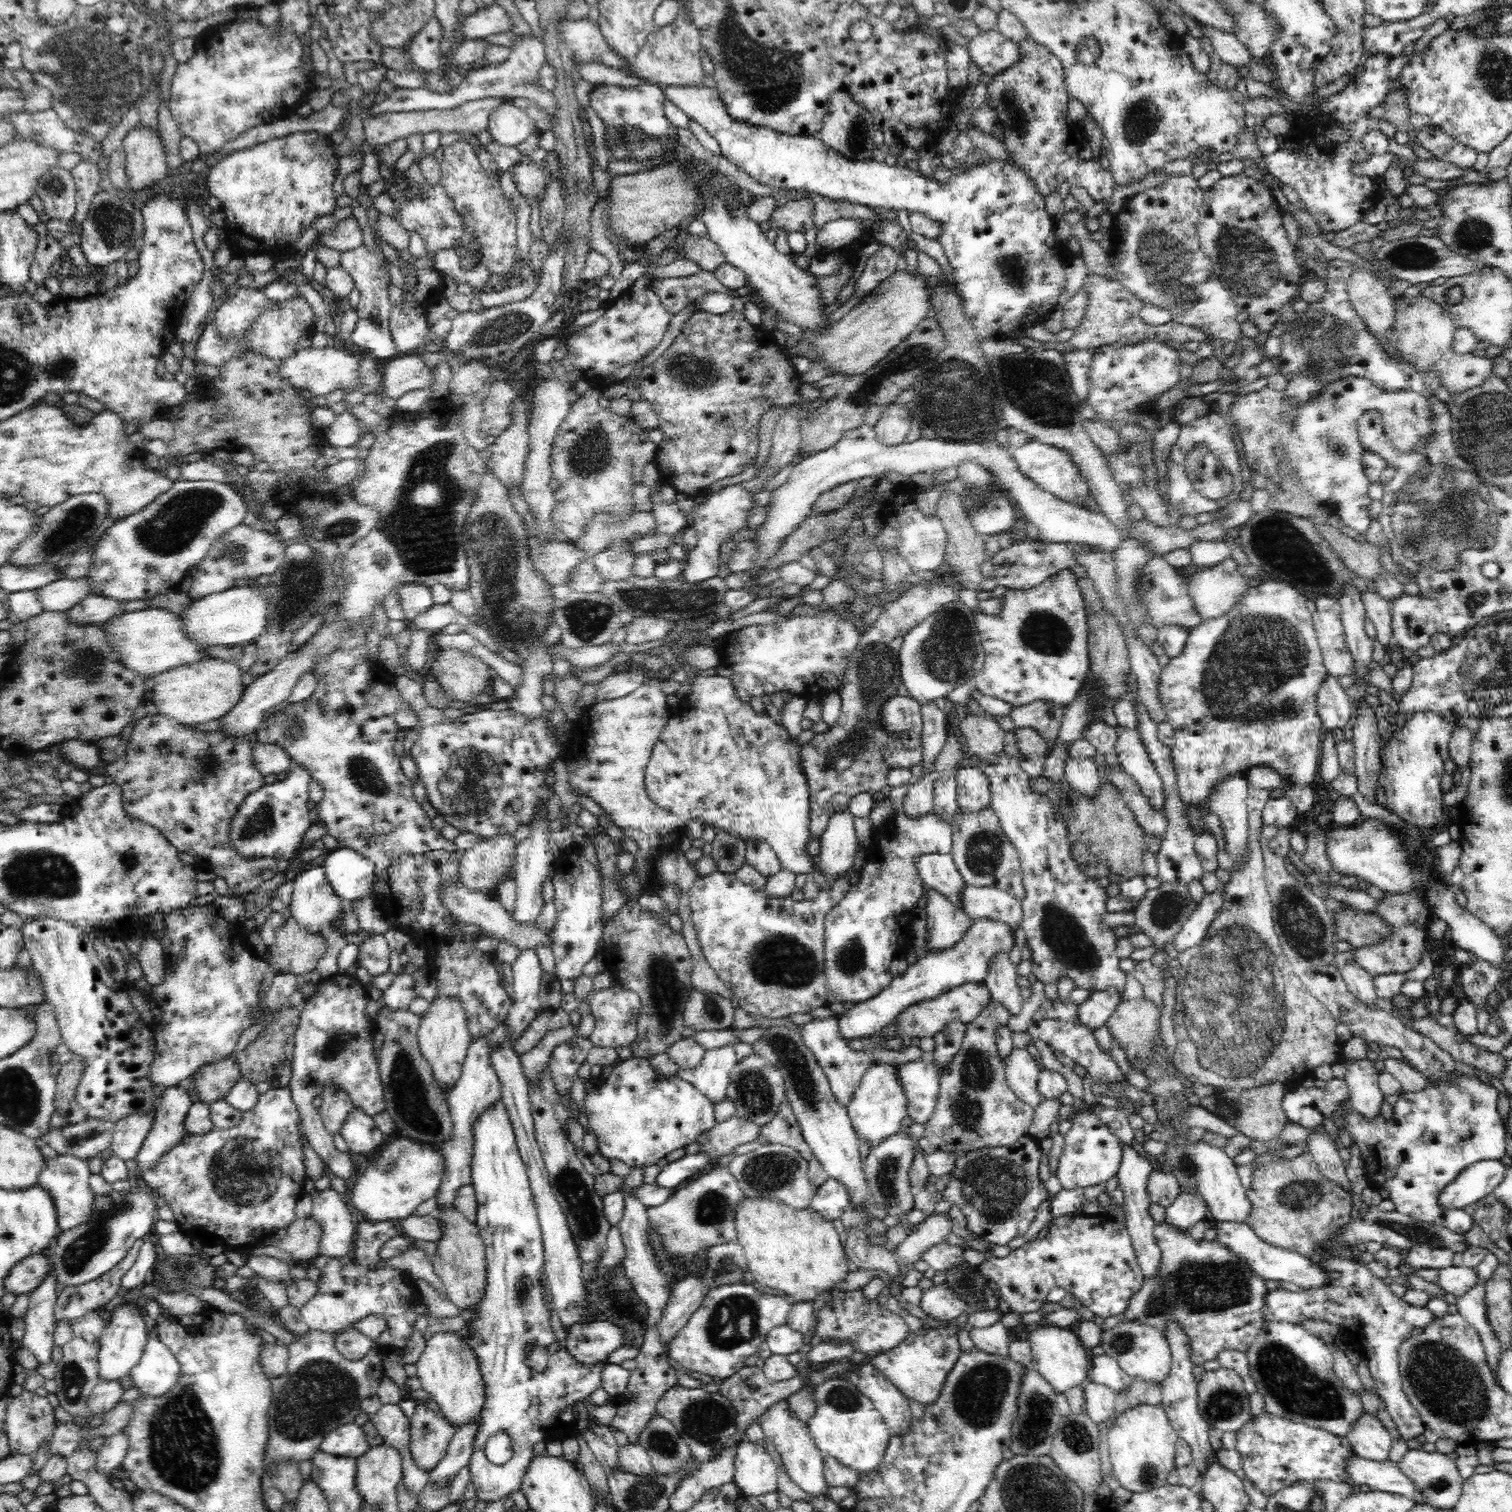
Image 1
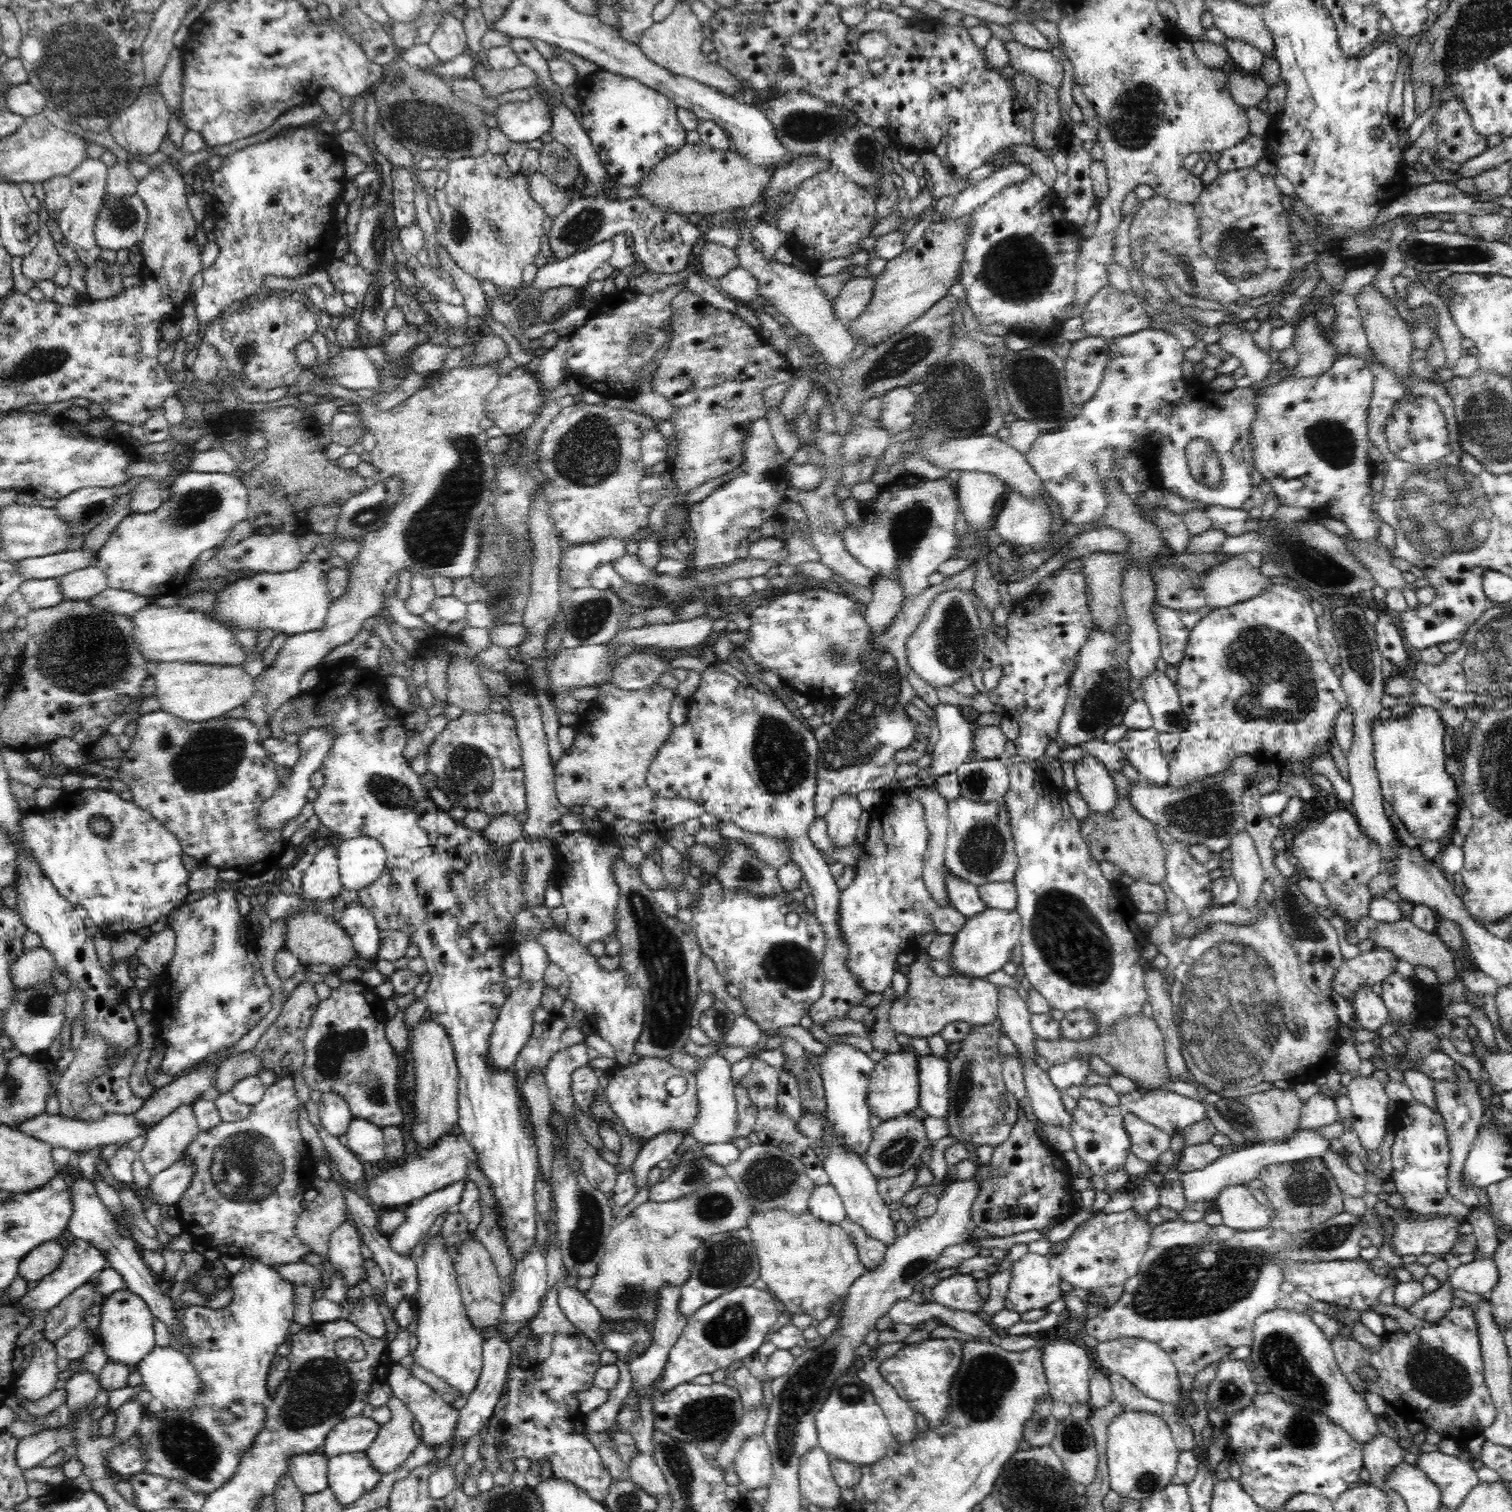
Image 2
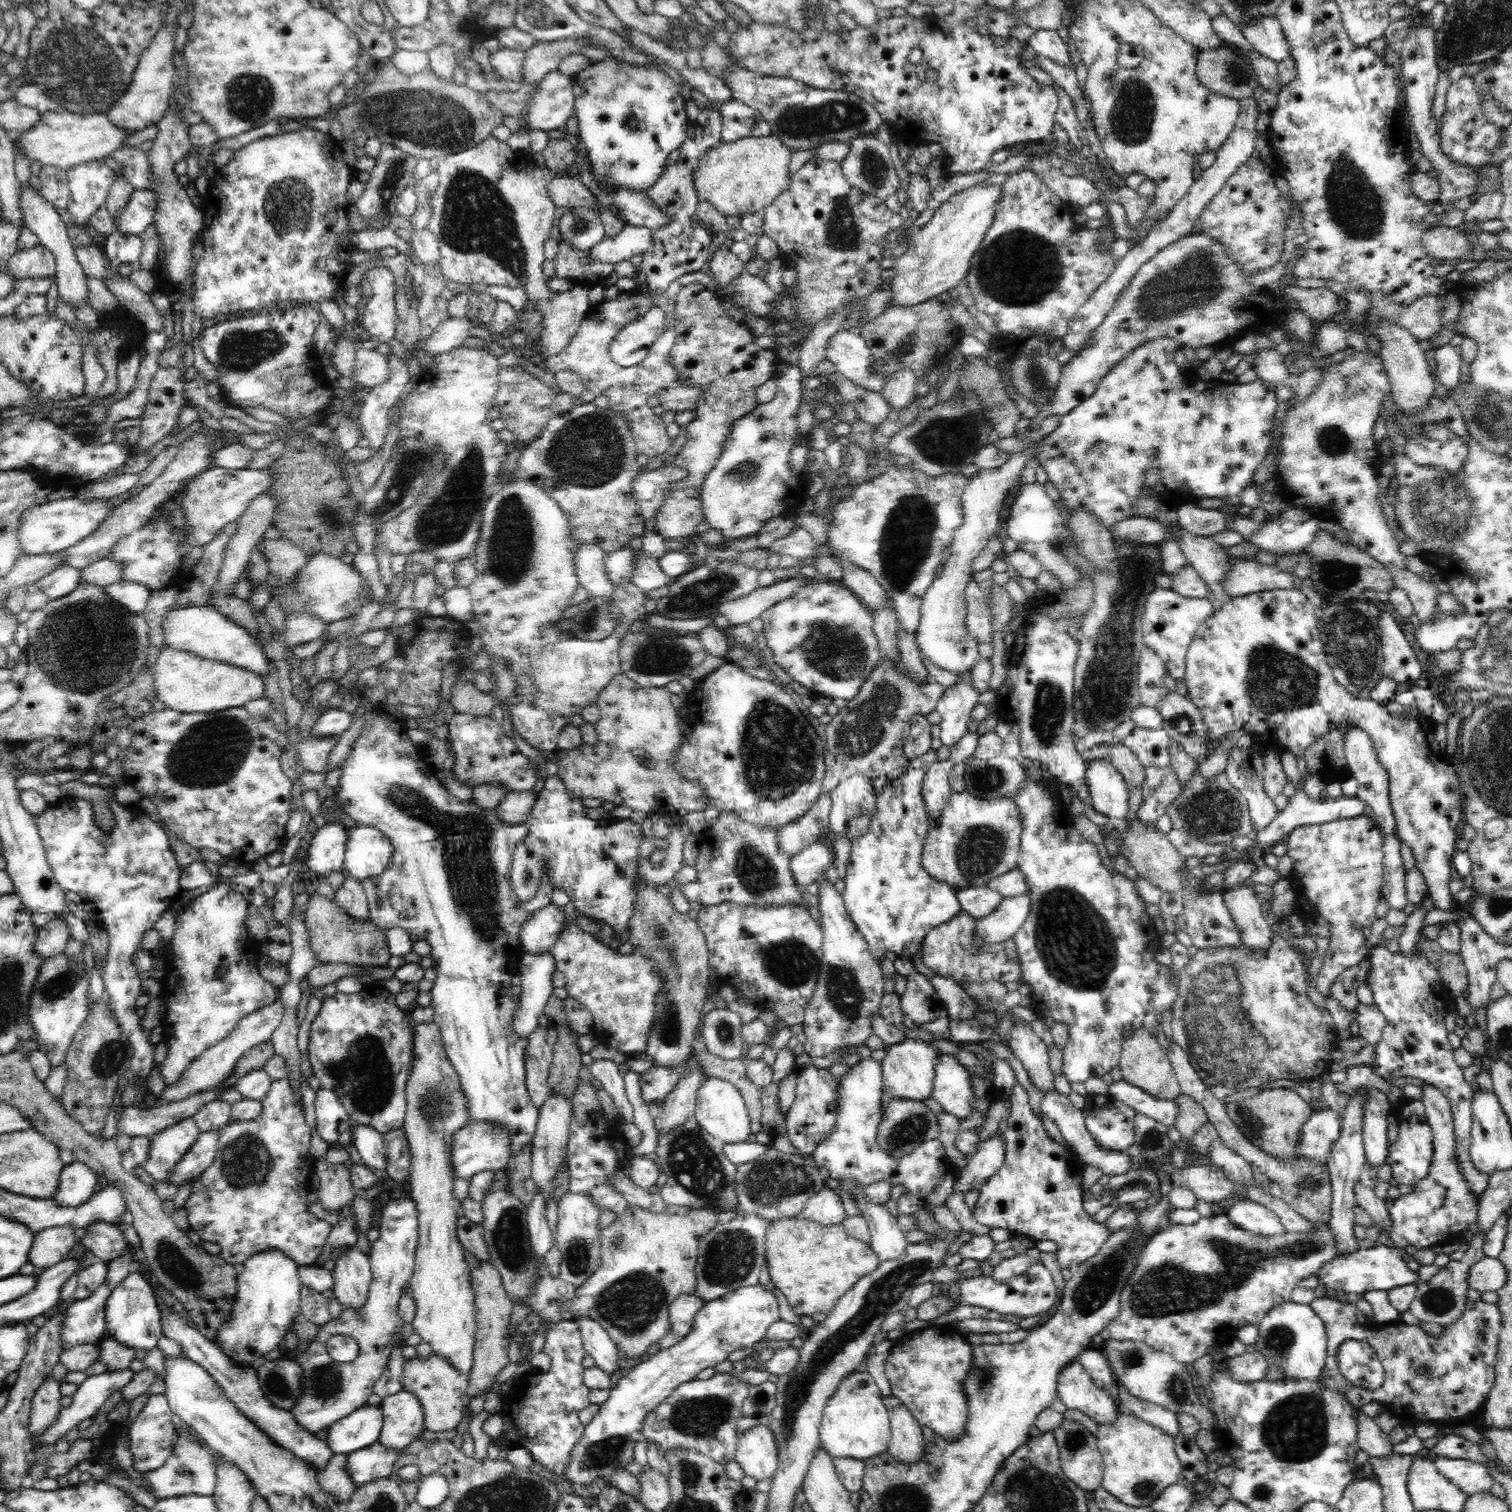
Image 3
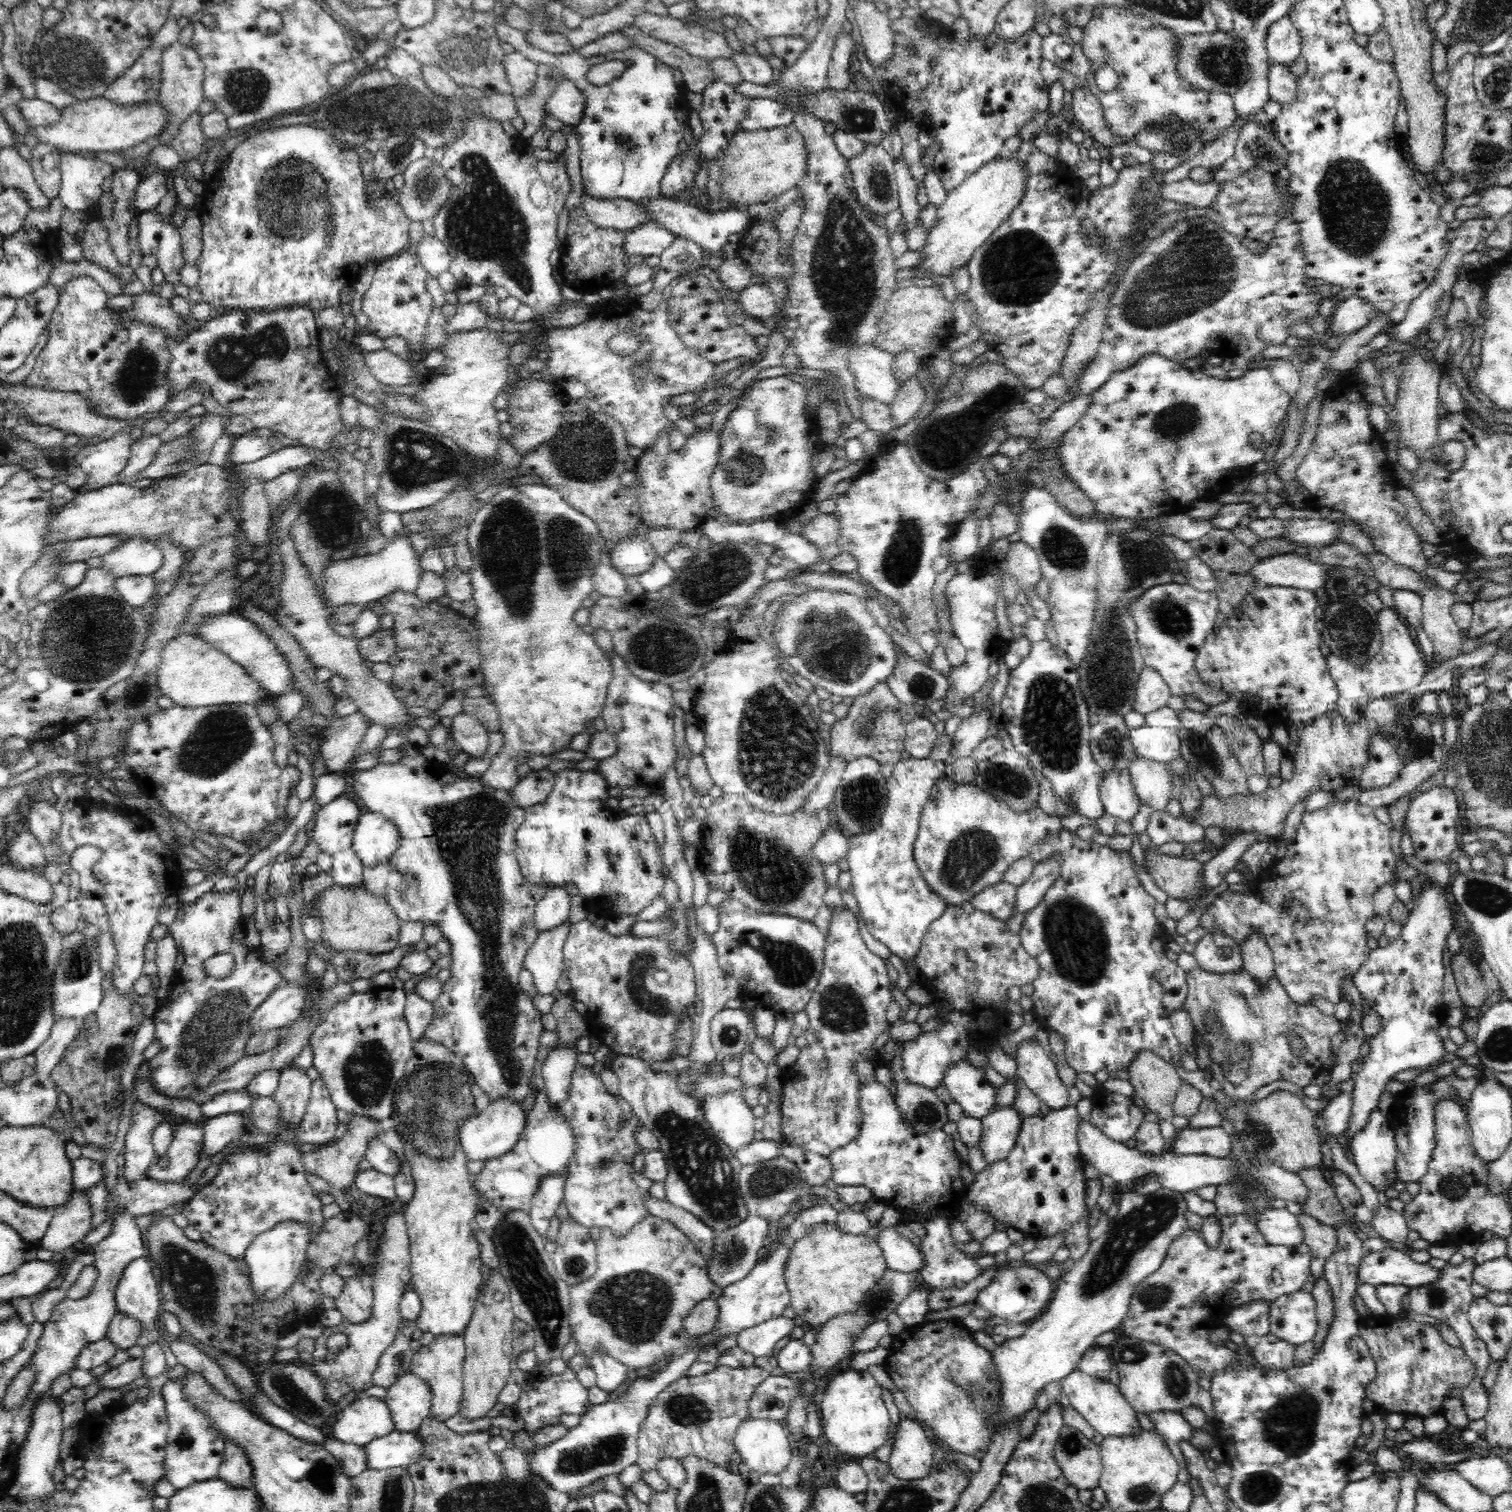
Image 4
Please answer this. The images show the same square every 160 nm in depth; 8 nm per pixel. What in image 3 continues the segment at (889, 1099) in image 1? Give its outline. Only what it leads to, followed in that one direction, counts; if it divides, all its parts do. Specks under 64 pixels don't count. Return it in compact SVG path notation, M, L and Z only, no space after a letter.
M906 1039L904 1042L889 1045L886 1056L881 1063L882 1092L888 1092L892 1098L926 1100L934 1088L935 1067L940 1055L940 1050L922 1040Z

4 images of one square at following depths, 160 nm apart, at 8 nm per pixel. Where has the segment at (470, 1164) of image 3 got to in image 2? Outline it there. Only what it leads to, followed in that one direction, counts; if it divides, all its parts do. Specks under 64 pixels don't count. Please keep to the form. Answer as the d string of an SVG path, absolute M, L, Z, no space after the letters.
M444 1135L430 1150L420 1151L417 1156L405 1158L397 1166L381 1170L378 1175L365 1182L367 1193L380 1211L404 1210L413 1200L440 1190L456 1180L466 1179L468 1164L477 1164L476 1151L464 1135Z

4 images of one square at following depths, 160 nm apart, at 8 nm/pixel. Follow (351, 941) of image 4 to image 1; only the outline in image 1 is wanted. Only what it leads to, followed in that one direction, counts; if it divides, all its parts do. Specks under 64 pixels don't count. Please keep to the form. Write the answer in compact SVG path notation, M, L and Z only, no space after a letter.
M290 917L278 928L273 944L268 947L268 964L275 964L280 974L290 972L302 979L316 969L327 950L326 942L323 932L311 934L302 929L296 919Z

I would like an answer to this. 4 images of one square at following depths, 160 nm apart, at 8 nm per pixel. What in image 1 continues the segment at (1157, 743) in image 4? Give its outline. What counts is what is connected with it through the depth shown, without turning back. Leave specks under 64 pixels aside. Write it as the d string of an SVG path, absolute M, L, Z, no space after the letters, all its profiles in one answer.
M1117 727L1118 739L1112 752L1119 759L1119 766L1140 785L1152 809L1163 808L1164 787L1162 777L1156 770L1148 749L1137 730Z

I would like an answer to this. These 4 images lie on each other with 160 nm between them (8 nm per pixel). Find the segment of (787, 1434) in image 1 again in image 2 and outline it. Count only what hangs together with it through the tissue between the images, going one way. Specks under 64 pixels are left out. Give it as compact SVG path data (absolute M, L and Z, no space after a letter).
M819 1446L803 1457L799 1478L801 1499L824 1510L840 1506L843 1489L835 1482L829 1455Z

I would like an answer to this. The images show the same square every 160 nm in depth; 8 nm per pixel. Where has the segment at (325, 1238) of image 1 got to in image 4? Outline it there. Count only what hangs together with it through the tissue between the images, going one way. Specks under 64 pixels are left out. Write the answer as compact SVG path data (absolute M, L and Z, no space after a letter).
M357 1267L355 1277L344 1278L344 1290L335 1299L336 1309L338 1309L343 1320L352 1324L360 1324L370 1318L373 1306L373 1284L372 1277L368 1269Z

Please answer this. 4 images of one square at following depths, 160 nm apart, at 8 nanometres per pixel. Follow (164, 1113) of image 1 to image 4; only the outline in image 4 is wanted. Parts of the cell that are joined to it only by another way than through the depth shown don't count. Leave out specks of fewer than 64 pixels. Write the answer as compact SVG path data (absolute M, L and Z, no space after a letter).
M187 1121L175 1127L174 1136L170 1140L167 1166L164 1168L157 1162L150 1164L148 1178L163 1183L182 1183L184 1178L196 1168L204 1152L203 1125Z

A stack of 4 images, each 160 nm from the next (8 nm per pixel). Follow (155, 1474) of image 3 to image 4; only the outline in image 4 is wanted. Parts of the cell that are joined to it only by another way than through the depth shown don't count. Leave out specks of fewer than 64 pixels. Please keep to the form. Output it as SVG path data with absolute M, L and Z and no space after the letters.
M176 1377L168 1379L161 1388L161 1398L166 1403L166 1410L168 1412L169 1430L167 1433L167 1448L165 1456L165 1479L177 1490L184 1490L188 1488L190 1484L196 1484L198 1482L206 1482L206 1480L212 1480L212 1478L218 1478L217 1473L220 1466L223 1464L223 1457L227 1441L222 1434L219 1434L209 1416L204 1416L203 1412L195 1404L191 1404L186 1395L184 1395L184 1377Z

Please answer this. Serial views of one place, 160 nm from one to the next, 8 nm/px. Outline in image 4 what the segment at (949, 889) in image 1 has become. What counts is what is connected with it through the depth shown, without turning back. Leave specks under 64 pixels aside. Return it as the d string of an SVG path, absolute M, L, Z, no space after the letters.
M1002 881L994 884L994 886L984 888L982 892L978 892L974 898L970 898L970 903L976 909L990 913L996 919L1007 921L1014 914L1016 892L1016 885Z

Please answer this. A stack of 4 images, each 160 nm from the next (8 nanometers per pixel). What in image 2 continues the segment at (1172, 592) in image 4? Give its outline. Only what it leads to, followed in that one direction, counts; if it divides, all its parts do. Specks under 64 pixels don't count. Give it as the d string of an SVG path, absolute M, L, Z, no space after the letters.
M1152 602L1151 613L1160 633L1161 654L1167 664L1178 666L1184 658L1192 629L1210 612L1210 606L1182 612Z

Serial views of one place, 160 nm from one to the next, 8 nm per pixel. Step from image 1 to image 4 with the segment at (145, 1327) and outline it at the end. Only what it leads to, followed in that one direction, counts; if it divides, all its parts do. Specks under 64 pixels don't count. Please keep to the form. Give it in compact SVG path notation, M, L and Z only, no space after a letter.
M148 1255L134 1259L124 1268L115 1297L116 1312L138 1319L142 1328L160 1329L158 1312L162 1308L159 1278Z

